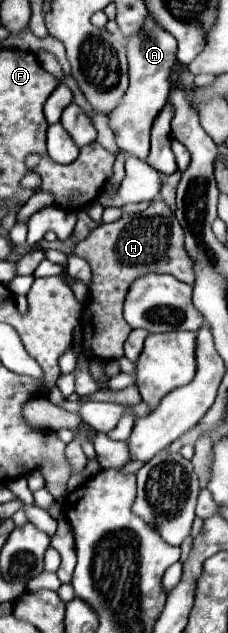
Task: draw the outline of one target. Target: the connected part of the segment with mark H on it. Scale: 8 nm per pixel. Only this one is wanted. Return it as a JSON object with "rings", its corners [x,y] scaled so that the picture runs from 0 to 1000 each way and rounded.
{"rings":[[[680,314],[627,336],[539,340],[522,349],[434,355],[390,374],[320,393],[355,409],[399,419],[390,476],[355,507],[364,520],[364,561],[373,567],[522,567],[539,564],[539,542],[575,520],[531,491],[575,447],[654,431],[741,431],[768,441],[846,450],[855,428],[846,409],[803,387],[803,362],[724,318]]]}

